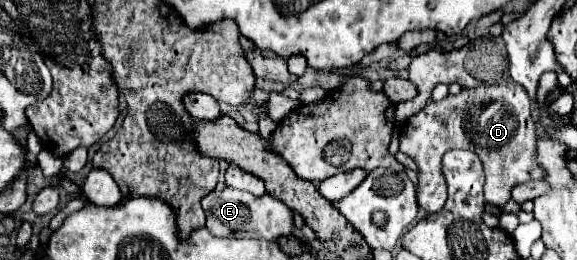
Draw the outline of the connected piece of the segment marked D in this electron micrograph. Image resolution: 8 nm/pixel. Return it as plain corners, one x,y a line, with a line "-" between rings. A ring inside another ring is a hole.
509,81
499,87
461,89
459,95
447,95
443,101
429,101
417,115
405,121
399,151
413,157
419,167
419,205
427,213
437,213
447,199
445,177
441,173
441,157
445,151
475,151
485,169
485,201
503,207
511,199
513,185
529,181
529,171
537,167
533,161
535,139
537,127
531,99
519,83

